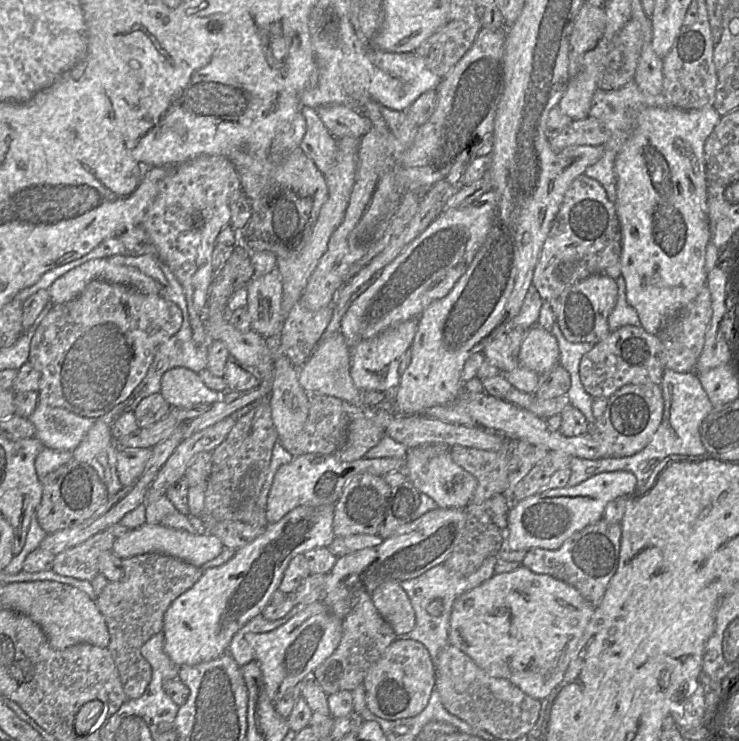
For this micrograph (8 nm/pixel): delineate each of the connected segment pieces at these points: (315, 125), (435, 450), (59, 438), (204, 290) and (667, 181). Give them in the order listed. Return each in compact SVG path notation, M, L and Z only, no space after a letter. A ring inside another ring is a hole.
M302 106L306 132L300 143L304 154L326 175L335 163L337 139L326 128L315 108Z
M422 444L408 449L403 471L413 486L431 497L440 508L466 508L477 487L476 478L452 460L450 447L446 445Z
M38 403L28 417L35 427L35 438L46 448L74 451L96 419L78 416L59 407L50 407Z
M220 155L199 156L192 160L189 160L188 162L180 166L175 172L168 175L161 181L158 193L153 202L151 203L151 205L149 206L142 220L141 226L148 233L150 242L156 249L156 256L158 256L160 261L163 261L166 265L168 265L168 267L172 270L172 272L174 273L174 275L176 276L177 280L179 281L184 290L190 320L191 317L195 317L196 315L201 315L205 312L206 306L208 304L208 296L210 293L211 285L214 280L214 271L212 268L212 253L215 247L216 238L218 237L220 231L224 227L230 225L231 221L230 205L232 202L232 197L234 197L235 193L237 193L239 190L241 190L241 182L239 174L237 172L237 169L234 167L233 163L227 157Z
M713 106L692 110L683 110L677 107L670 107L668 109L659 107L645 108L638 114L634 129L624 142L615 159L617 195L614 205L621 230L621 276L625 279L627 302L636 310L640 320L640 326L650 334L658 334L666 322L672 318L678 310L691 302L706 285L706 246L709 241L711 241L711 232L708 219L704 145L706 139L720 121L720 118L721 116Z

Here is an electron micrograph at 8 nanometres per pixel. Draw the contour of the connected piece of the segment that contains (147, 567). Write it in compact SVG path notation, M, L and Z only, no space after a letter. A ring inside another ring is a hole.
M156 552L121 560L123 577L119 581L108 582L96 597L95 605L106 623L110 636L107 649L128 700L139 698L151 680L152 669L141 654L142 645L153 635L162 632L167 608L197 582L202 570L176 557Z

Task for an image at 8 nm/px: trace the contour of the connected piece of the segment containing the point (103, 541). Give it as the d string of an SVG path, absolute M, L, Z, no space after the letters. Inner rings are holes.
M108 530L98 532L84 542L65 549L57 554L53 561L53 570L61 576L73 577L79 580L91 581L99 572L98 558L104 551L112 550L115 537Z

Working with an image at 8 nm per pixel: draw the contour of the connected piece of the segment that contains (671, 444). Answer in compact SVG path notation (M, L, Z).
M665 369L661 381L664 410L662 421L650 442L634 455L622 458L589 460L572 457L571 475L567 486L572 487L603 472L628 471L637 478L637 489L643 487L655 467L669 455L703 456L707 453L701 438L700 425L714 409L695 372L680 373Z

